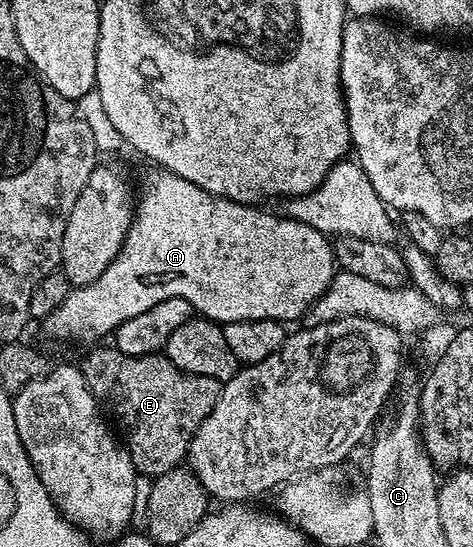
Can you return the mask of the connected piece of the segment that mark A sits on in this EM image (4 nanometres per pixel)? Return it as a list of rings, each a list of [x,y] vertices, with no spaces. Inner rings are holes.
[[[152,167],[149,170],[149,173],[141,179],[140,185],[138,181],[138,196],[134,201],[134,220],[114,263],[110,263],[110,267],[106,267],[106,271],[102,271],[102,275],[98,275],[98,279],[94,279],[94,283],[70,289],[66,299],[63,299],[62,303],[58,304],[58,307],[42,320],[46,336],[53,337],[56,341],[92,341],[95,337],[106,336],[107,333],[109,336],[115,334],[118,326],[126,323],[126,319],[134,319],[134,315],[142,315],[142,311],[150,311],[150,307],[154,307],[154,303],[162,303],[162,299],[174,299],[175,297],[186,299],[199,316],[217,323],[257,321],[258,319],[289,323],[288,321],[294,320],[295,317],[296,320],[303,318],[304,314],[308,312],[308,308],[330,287],[332,278],[338,272],[338,266],[334,256],[333,242],[325,234],[306,223],[293,221],[290,217],[283,215],[275,217],[272,213],[263,213],[263,208],[222,199],[218,195],[210,195],[210,191],[202,191],[202,187],[198,187],[198,183],[190,183],[190,179],[182,179],[182,175],[174,175],[168,169]]]

